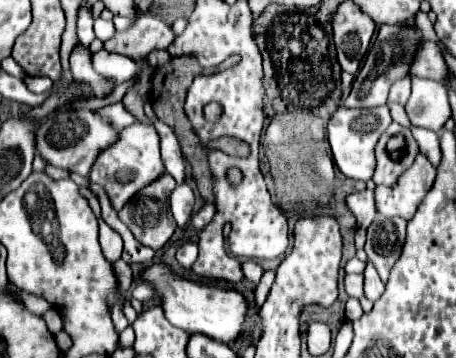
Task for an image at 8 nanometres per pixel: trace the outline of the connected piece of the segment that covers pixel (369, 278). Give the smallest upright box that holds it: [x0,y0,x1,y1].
[364,262,384,302]

